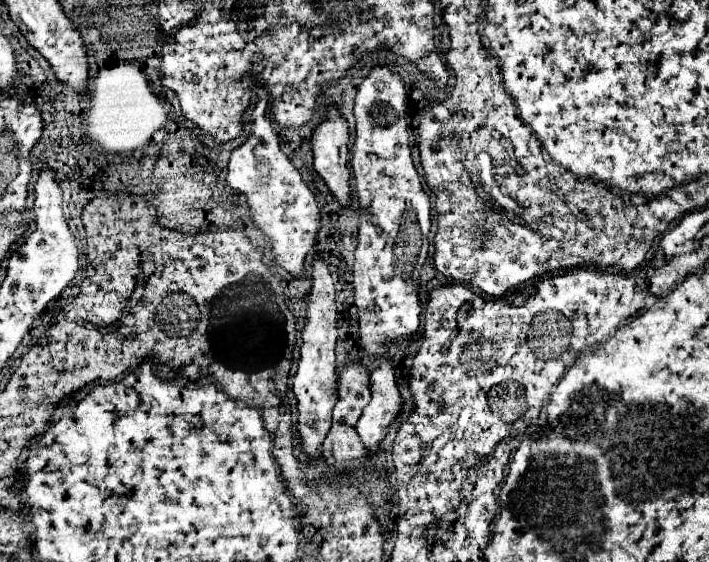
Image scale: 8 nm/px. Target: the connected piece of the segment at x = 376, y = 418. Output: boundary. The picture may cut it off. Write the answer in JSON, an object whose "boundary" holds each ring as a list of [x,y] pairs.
{"boundary":[[[385,358],[377,370],[371,372],[371,402],[355,426],[359,438],[369,452],[377,452],[379,442],[385,438],[389,424],[401,410],[401,396],[395,384],[395,370],[391,358]]]}

